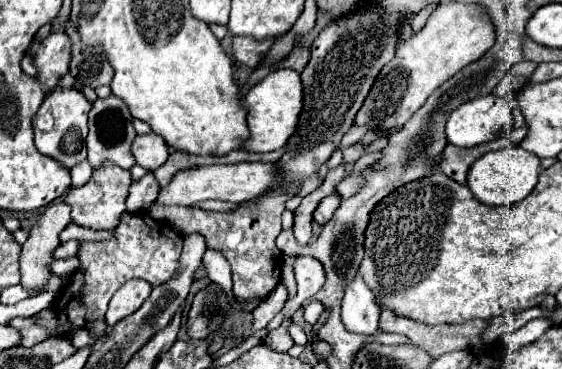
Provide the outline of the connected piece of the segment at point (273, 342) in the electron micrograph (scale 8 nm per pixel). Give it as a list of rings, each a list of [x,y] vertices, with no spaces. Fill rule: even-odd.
[[[286,317],[278,329],[274,329],[274,331],[268,333],[264,345],[266,345],[268,349],[272,347],[274,351],[288,351],[288,349],[294,345],[294,341],[292,341],[292,337],[290,337],[290,333],[288,333],[288,327],[290,327],[290,325],[292,325],[292,319]]]

